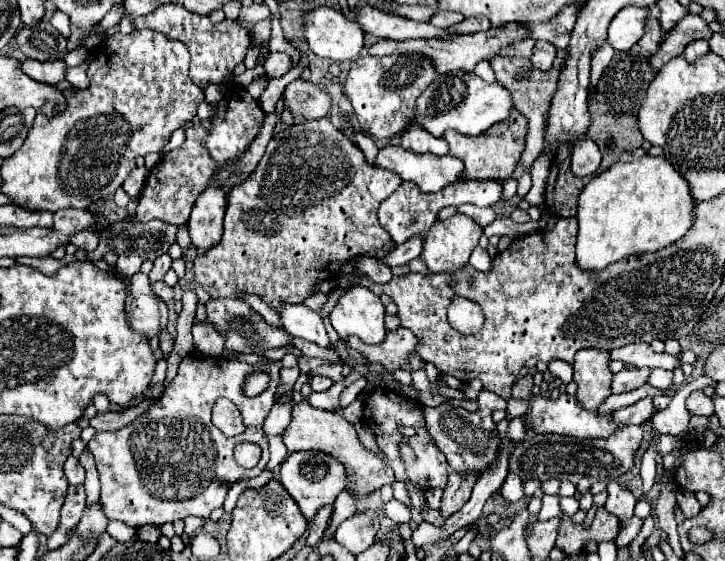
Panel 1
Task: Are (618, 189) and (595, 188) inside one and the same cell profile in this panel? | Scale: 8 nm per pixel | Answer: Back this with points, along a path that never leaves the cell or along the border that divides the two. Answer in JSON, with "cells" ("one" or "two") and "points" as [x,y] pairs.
{"cells":"one","points":[[606,188]]}

